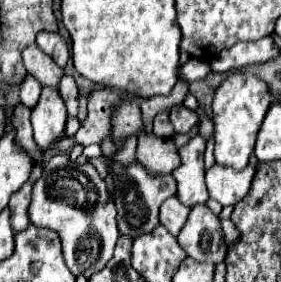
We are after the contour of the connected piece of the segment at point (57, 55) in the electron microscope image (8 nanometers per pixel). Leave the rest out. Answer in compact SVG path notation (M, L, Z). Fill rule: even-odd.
M40 31L38 37L36 37L36 45L46 53L50 55L58 67L64 67L70 59L70 51L68 51L68 45L64 41L62 35L58 33L48 33L48 31Z

